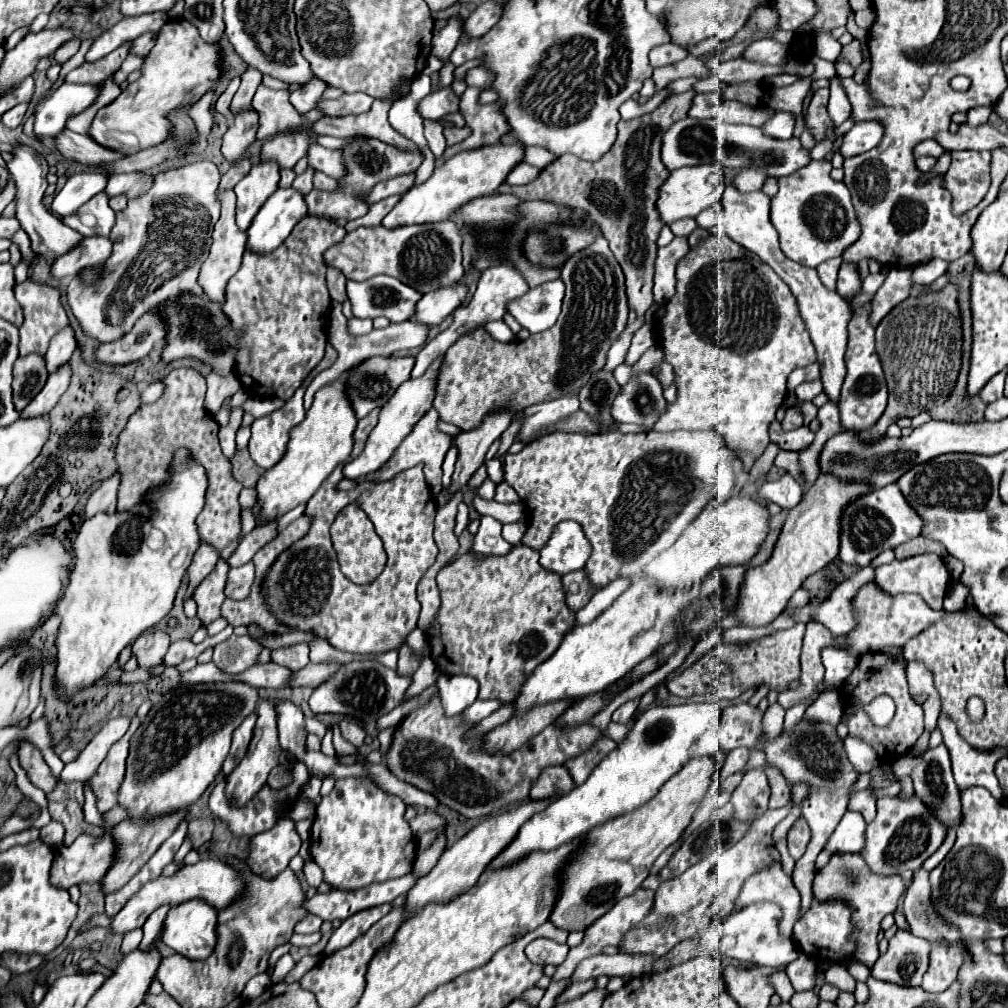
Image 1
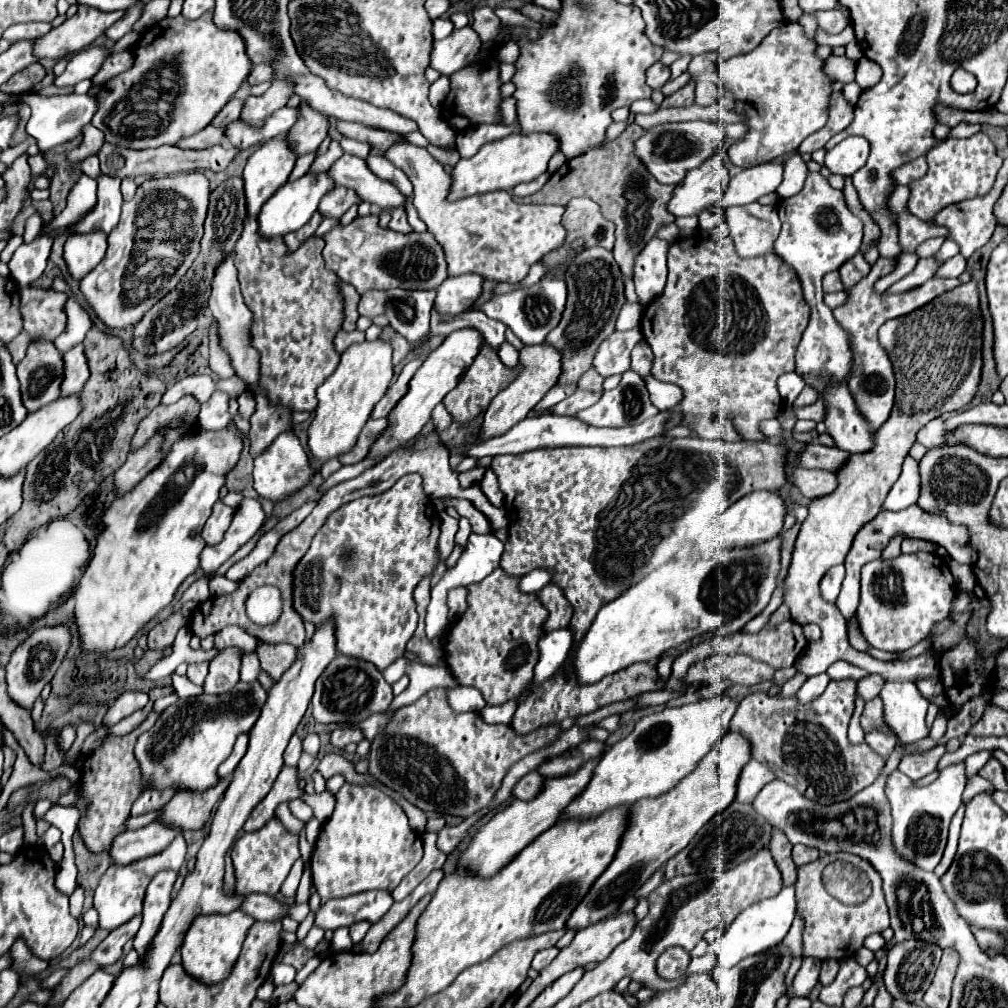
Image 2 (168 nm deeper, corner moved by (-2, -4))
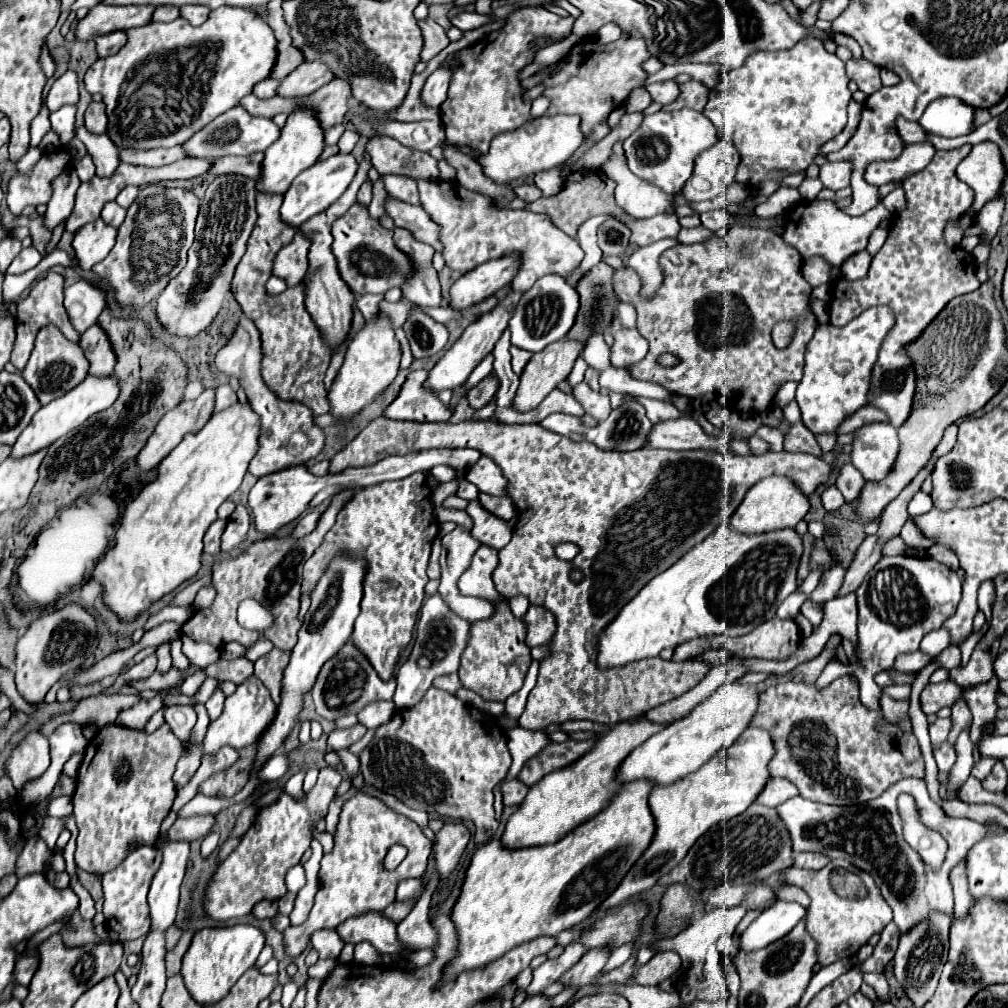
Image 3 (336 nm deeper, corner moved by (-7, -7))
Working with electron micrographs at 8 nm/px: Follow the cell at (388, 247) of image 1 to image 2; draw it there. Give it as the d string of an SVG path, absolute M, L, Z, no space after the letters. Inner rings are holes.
M376 215L356 217L350 225L338 223L334 229L330 229L324 235L324 241L326 241L326 247L324 247L326 267L330 271L334 271L344 283L354 285L360 295L366 291L372 291L372 289L394 289L394 287L400 287L400 289L436 289L448 277L444 251L428 231L404 235L404 233L396 233L392 229L382 229L378 225Z

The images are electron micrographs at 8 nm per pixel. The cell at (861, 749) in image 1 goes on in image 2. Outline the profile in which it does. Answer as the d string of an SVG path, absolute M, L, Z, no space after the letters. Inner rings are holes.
M856 694L855 697L855 710L850 720L850 729L848 729L848 739L850 743L858 745L858 743L864 743L864 731L860 725L860 717L865 706L864 700Z

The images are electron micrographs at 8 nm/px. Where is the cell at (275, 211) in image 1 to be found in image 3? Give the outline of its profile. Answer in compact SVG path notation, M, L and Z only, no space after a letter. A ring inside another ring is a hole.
M335 154L323 162L313 164L311 168L307 168L305 172L301 172L291 188L285 192L283 196L283 204L281 204L281 220L293 228L299 228L303 222L307 222L311 216L323 212L325 208L329 208L351 184L353 176L357 172L357 162L351 154Z

